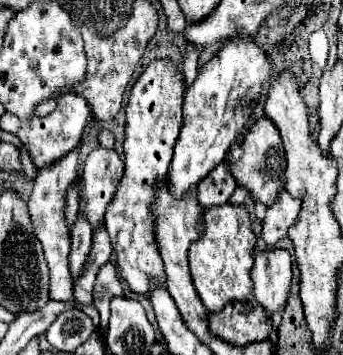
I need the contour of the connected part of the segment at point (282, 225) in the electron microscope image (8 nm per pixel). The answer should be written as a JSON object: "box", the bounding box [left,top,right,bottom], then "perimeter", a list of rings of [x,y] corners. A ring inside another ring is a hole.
{"box":[262,189,300,245],"perimeter":[[[286,189],[280,191],[280,197],[276,197],[274,205],[268,207],[268,213],[264,217],[264,229],[262,237],[268,245],[274,245],[278,239],[286,237],[290,225],[294,225],[300,211],[300,201],[292,197]]]}

